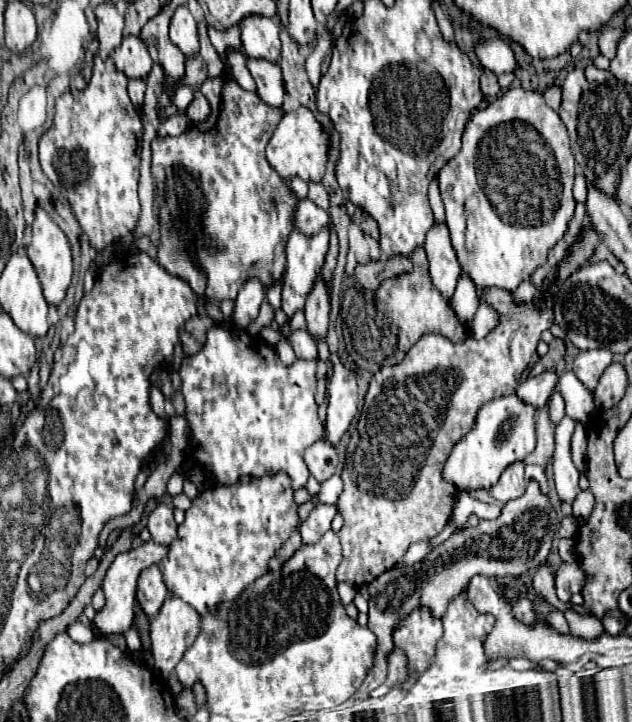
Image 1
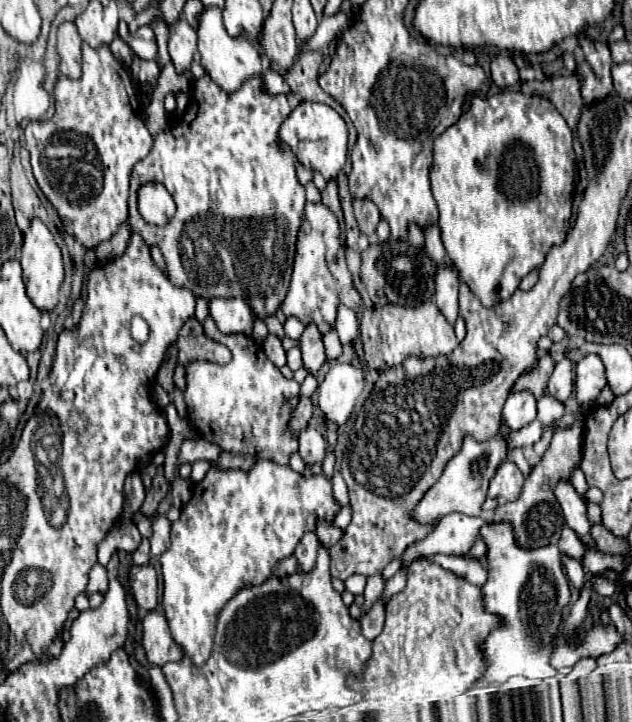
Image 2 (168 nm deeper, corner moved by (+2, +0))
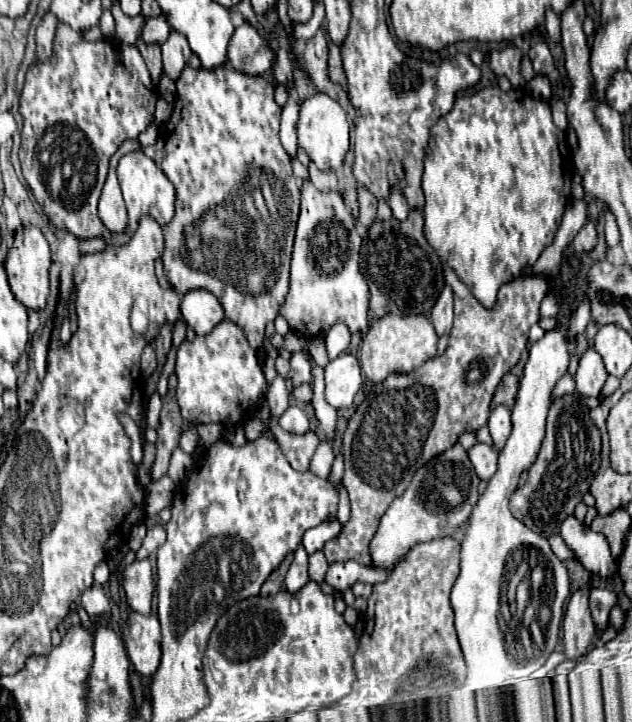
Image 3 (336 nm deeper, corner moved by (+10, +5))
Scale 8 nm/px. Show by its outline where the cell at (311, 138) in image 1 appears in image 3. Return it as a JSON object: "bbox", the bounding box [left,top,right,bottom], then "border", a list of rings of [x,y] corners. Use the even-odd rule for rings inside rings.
{"bbox":[297,94,349,170],"border":[[[315,94],[301,102],[297,120],[297,144],[303,148],[319,170],[337,170],[349,150],[349,124],[343,108],[327,94]]]}

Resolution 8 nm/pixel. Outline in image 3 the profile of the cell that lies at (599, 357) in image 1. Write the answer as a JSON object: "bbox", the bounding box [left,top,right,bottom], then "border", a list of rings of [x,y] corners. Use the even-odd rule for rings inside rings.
{"bbox":[575,348,609,396],"border":[[[589,348],[581,358],[575,372],[575,384],[577,392],[581,396],[599,396],[605,380],[609,374],[605,374],[605,366],[601,362],[601,356]]]}

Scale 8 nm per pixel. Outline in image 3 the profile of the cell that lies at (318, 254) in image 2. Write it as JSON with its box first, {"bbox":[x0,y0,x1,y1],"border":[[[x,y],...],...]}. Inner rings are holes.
{"bbox":[279,182,369,338],"border":[[[305,182],[301,186],[301,214],[291,258],[289,294],[279,310],[291,330],[305,338],[325,336],[337,320],[343,320],[351,332],[363,332],[367,328],[369,288],[359,270],[359,248],[361,238],[355,232],[355,220],[345,208],[341,194],[325,194],[311,182]]]}

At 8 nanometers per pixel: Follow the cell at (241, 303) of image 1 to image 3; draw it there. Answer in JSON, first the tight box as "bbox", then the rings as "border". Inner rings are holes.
{"bbox":[181,290,225,334],"border":[[[191,290],[183,296],[181,316],[197,334],[209,334],[221,320],[225,320],[225,310],[211,292]]]}

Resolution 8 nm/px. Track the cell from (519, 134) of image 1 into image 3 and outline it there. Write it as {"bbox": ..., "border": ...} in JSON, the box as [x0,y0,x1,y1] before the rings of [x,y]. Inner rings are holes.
{"bbox":[423,86,571,308],"border":[[[499,86],[483,88],[483,90],[479,90],[471,96],[459,96],[455,100],[453,110],[431,128],[429,146],[427,146],[427,152],[425,152],[425,172],[423,172],[423,192],[425,192],[425,208],[423,208],[425,228],[423,228],[423,232],[425,232],[425,238],[437,250],[439,258],[449,268],[453,268],[455,274],[465,282],[465,286],[471,290],[471,294],[485,308],[493,308],[495,302],[497,302],[499,288],[505,282],[511,282],[513,278],[517,278],[521,274],[523,266],[535,264],[539,254],[543,252],[543,248],[553,244],[555,234],[557,234],[559,224],[561,224],[563,210],[569,202],[569,182],[571,182],[571,168],[569,168],[569,164],[565,162],[565,158],[559,150],[559,130],[553,124],[549,102],[537,100],[529,92],[517,92],[517,90],[503,92]]]}

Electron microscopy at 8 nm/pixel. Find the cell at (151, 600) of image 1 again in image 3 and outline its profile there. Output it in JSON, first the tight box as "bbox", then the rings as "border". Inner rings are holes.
{"bbox":[123,560,153,614],"border":[[[135,560],[123,572],[123,588],[127,594],[127,604],[141,614],[151,612],[153,598],[153,572],[149,560]]]}

